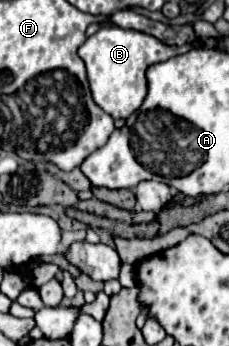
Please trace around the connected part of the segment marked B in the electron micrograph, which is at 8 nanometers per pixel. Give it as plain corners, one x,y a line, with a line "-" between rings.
102,26
96,34
92,34
78,50
80,58
86,64
88,72
88,84
94,102
110,114
114,120
128,118
132,112
136,112
146,98
146,68
172,58
170,46
162,44
150,34
136,32
136,30
124,30
118,26

